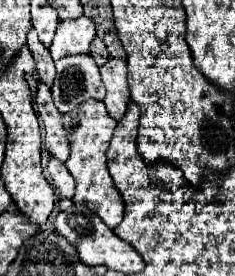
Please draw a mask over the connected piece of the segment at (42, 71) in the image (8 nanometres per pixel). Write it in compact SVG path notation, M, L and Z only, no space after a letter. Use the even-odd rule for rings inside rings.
M31 28L29 34L27 34L27 48L31 50L31 54L37 62L37 76L41 78L41 82L51 84L53 78L55 78L55 62L49 54L49 48L39 42L35 28Z

